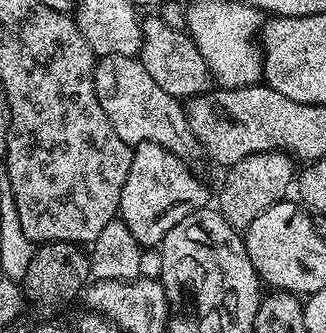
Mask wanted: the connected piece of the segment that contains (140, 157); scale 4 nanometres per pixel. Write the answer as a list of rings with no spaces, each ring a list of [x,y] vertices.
[[[140,143],[133,146],[133,151],[132,167],[128,167],[128,179],[124,179],[124,191],[120,191],[118,212],[139,247],[158,247],[180,219],[207,204],[206,185],[194,177],[183,158],[156,143]]]

